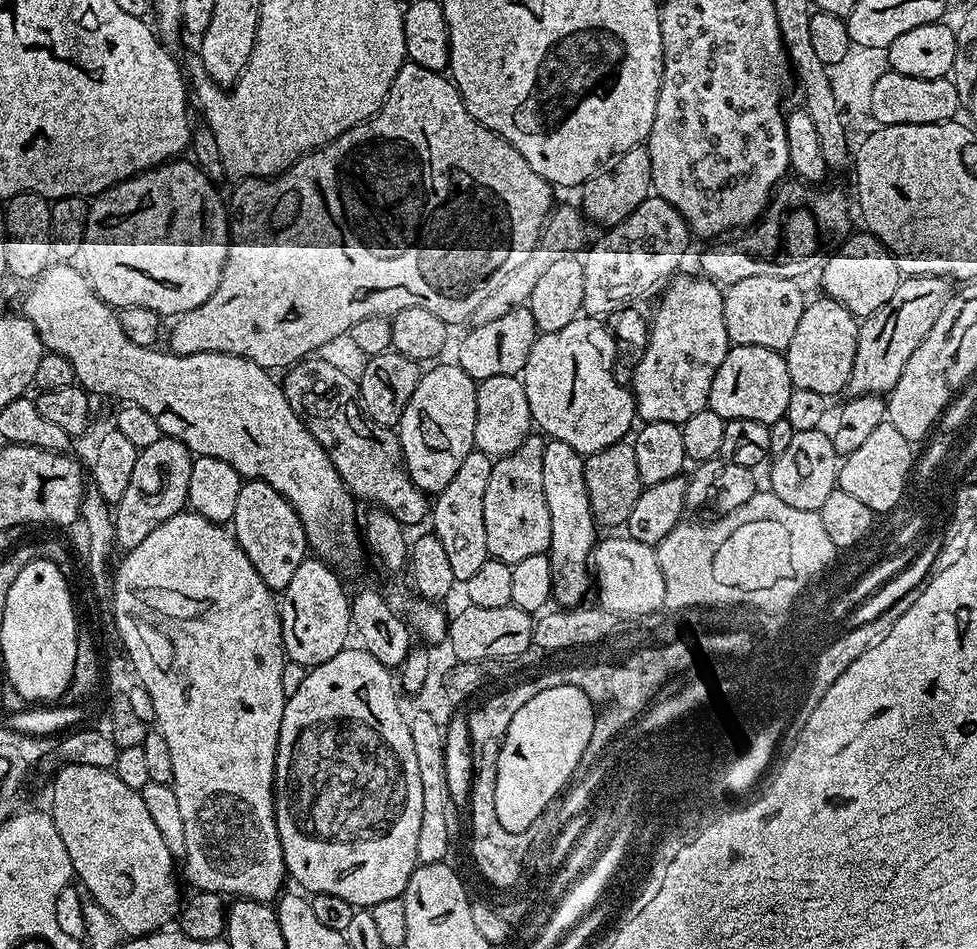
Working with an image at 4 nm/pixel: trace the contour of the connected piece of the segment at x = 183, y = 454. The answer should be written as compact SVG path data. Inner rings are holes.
M161 435L158 442L139 449L134 462L134 471L122 498L114 506L115 547L127 550L140 545L150 530L158 530L162 522L185 511L190 490L190 470L193 453L180 440Z

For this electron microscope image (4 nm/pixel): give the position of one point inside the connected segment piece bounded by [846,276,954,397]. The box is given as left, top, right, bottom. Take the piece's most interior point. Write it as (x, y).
(887, 338)

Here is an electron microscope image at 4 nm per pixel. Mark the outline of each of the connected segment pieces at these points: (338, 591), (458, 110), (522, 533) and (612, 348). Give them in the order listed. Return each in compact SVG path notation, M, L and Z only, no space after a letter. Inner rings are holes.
M306 558L302 566L298 566L294 578L290 578L290 586L282 589L278 600L285 657L306 670L314 669L322 662L330 662L330 658L344 651L349 643L348 632L350 636L352 628L350 596L344 593L335 575L339 576L323 560Z
M405 62L398 70L398 74L394 78L394 82L390 86L390 90L386 94L386 98L382 102L380 109L373 114L369 120L361 120L358 126L354 126L350 130L346 130L342 135L329 140L327 144L322 144L318 148L312 149L311 152L305 152L299 160L293 160L291 166L281 171L279 176L271 178L253 178L251 180L240 180L237 188L232 192L232 200L230 196L230 239L228 241L228 253L226 254L226 262L222 270L222 278L218 282L218 290L214 290L214 294L210 294L210 298L206 298L206 302L202 302L202 306L198 306L189 312L183 312L175 317L172 333L167 333L166 344L171 351L178 356L199 356L201 354L215 354L217 356L237 356L238 358L246 358L249 364L257 364L266 370L287 370L292 365L299 363L305 357L311 357L313 354L319 353L323 344L328 344L331 340L336 340L340 335L351 333L352 327L358 322L362 322L362 318L370 318L371 316L393 317L396 313L406 310L407 308L421 308L422 310L430 310L430 314L438 314L438 318L442 318L445 324L455 326L465 320L471 321L474 310L478 310L478 306L490 294L494 294L494 290L498 290L498 286L502 286L502 282L506 282L507 276L518 270L518 266L522 266L522 262L526 262L530 258L532 251L541 243L542 233L545 231L548 217L553 211L552 204L553 185L549 184L546 178L542 178L542 174L534 174L534 169L530 166L530 162L526 162L526 158L522 158L522 154L518 154L518 150L514 150L514 146L510 146L510 142L506 142L496 132L490 131L486 126L482 126L470 114L470 110L466 110L466 106L462 102L460 92L456 85L444 72L435 72L434 70L426 70L426 66L418 66L411 62Z
M530 434L514 450L514 454L499 457L490 470L490 482L486 485L486 546L493 560L513 565L522 558L534 558L547 553L550 546L550 510L546 506L546 494L542 490L542 454L545 437Z
M581 314L574 322L570 322L570 326L562 326L562 330L537 335L522 373L526 402L530 402L533 425L545 437L566 442L566 446L584 456L594 454L598 450L606 450L606 446L611 444L621 443L627 437L624 435L633 431L638 417L635 396L615 380L613 369L616 367L617 355L617 337L603 319L595 316Z

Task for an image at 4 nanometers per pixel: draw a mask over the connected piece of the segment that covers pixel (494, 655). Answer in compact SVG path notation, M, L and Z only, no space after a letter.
M468 604L455 617L451 617L447 639L454 648L457 661L474 664L480 660L508 660L511 656L520 656L527 648L533 647L532 626L533 613L506 606L474 606Z

